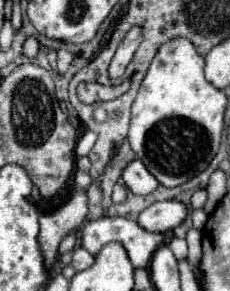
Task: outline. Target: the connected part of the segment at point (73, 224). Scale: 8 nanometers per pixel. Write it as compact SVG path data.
M73 192L71 198L55 208L53 212L45 212L39 216L39 246L45 258L45 266L51 268L57 258L57 248L65 236L77 230L87 216L87 192Z

